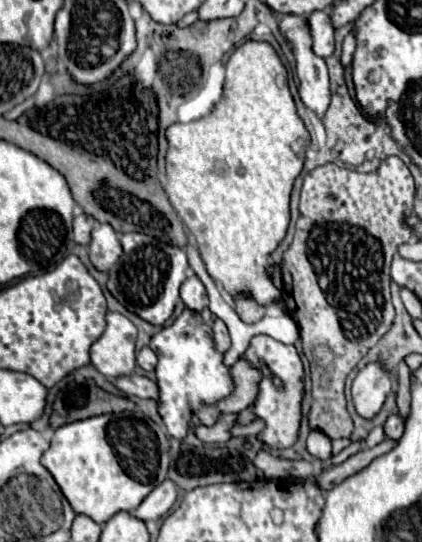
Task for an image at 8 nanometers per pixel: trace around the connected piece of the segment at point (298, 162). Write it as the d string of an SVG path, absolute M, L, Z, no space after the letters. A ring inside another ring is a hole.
M247 40L235 48L227 60L223 94L215 108L201 120L187 124L175 122L165 130L169 144L165 154L165 192L183 224L195 236L207 272L221 282L231 296L249 292L261 306L271 306L281 300L281 290L275 288L271 278L265 274L265 266L269 264L269 254L285 238L291 188L303 170L305 146L309 144L309 132L297 116L287 84L277 86L277 76L283 72L285 68L271 44Z

